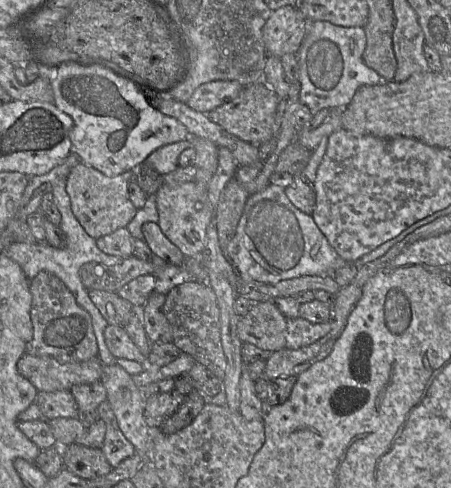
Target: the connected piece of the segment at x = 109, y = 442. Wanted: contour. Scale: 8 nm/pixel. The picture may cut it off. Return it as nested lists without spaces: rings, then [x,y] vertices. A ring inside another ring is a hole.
[[[111,413],[100,417],[106,418],[106,433],[101,450],[112,468],[115,468],[124,459],[134,455],[136,450],[123,435]]]

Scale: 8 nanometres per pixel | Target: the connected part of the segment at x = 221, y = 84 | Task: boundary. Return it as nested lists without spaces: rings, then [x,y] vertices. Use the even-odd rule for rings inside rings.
[[[215,80],[198,86],[186,105],[198,112],[208,113],[216,107],[236,98],[244,88],[233,80]]]

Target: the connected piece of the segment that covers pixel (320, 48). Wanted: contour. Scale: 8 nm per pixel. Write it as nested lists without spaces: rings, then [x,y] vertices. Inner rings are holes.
[[[327,21],[306,23],[305,37],[295,55],[301,86],[299,102],[308,106],[313,116],[324,108],[345,108],[362,85],[388,81],[364,64],[362,54],[365,46],[363,27],[338,26]]]

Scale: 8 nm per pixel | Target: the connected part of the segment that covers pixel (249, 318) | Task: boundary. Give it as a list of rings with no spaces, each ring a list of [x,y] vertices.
[[[273,301],[258,302],[244,316],[238,318],[237,335],[241,342],[253,344],[270,352],[277,352],[286,345],[287,318]]]

